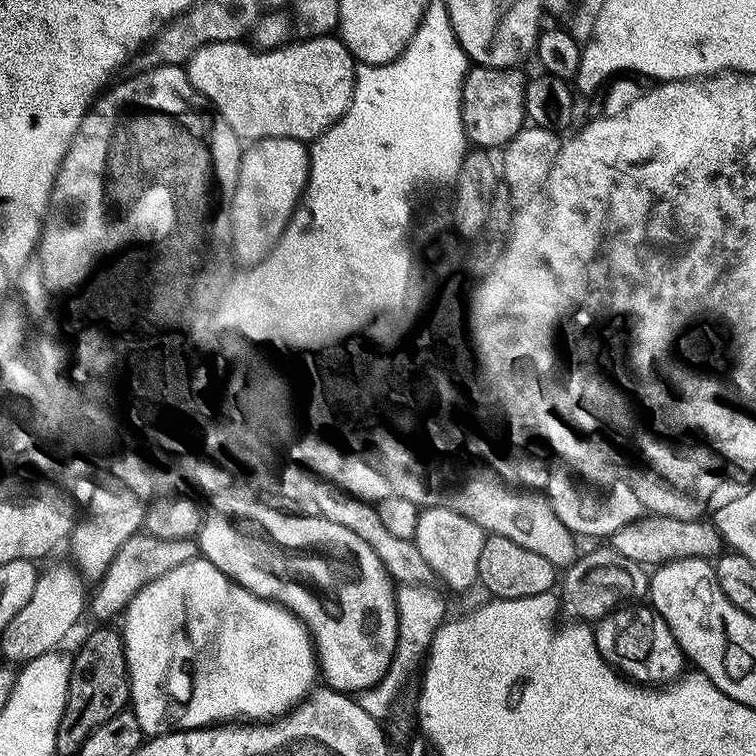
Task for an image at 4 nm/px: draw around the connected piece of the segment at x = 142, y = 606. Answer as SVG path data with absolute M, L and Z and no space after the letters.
M195 558L182 566L174 566L162 578L154 578L142 586L122 613L122 639L124 658L128 663L128 691L130 693L130 711L138 718L138 726L145 737L165 736L167 732L185 732L195 728L211 728L225 722L268 722L279 718L285 712L292 711L309 692L313 691L318 680L318 665L311 636L296 616L269 600L259 600L252 593L232 583L221 574L209 560Z

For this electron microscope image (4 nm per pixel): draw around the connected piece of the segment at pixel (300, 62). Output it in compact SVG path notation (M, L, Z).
M329 34L327 36L309 36L307 38L297 39L295 42L289 42L282 48L275 48L269 52L261 52L253 50L247 43L231 40L230 42L214 42L202 46L192 55L186 65L188 80L196 87L197 93L201 97L204 96L209 105L214 109L217 117L237 136L240 140L248 140L244 142L255 142L257 140L269 140L270 138L290 138L301 142L311 142L318 139L325 130L330 126L334 126L334 122L338 122L344 117L350 105L352 105L352 91L356 89L356 73L358 71L357 61L352 55L352 51L344 45L344 41L339 35Z

